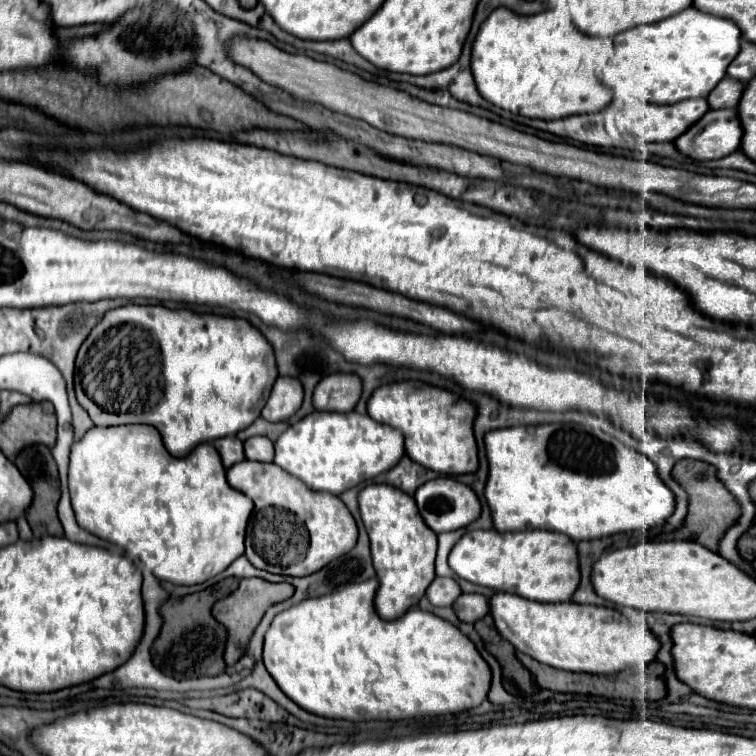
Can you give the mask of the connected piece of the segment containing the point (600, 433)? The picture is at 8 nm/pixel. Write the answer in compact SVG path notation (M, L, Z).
M586 424L514 426L488 432L484 442L490 462L490 476L484 496L498 532L540 528L562 532L574 542L580 542L618 532L656 528L662 526L674 512L674 496L660 480L650 458L600 428Z

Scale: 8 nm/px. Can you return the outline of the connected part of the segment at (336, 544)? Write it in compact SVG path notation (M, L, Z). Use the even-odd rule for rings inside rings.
M242 460L240 464L234 464L228 470L228 482L232 488L250 496L254 500L256 510L262 510L266 506L278 506L278 508L286 508L286 510L298 514L304 520L304 524L310 532L310 548L308 548L306 558L300 564L296 564L294 570L290 572L292 576L308 576L312 572L318 572L328 562L348 554L356 546L358 526L356 526L356 520L352 518L350 510L344 506L344 502L334 494L310 490L302 480L284 472L280 466Z

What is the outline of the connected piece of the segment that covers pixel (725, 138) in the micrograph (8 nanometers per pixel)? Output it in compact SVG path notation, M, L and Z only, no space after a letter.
M710 110L688 132L676 138L676 148L694 160L724 158L740 148L742 124L738 110Z

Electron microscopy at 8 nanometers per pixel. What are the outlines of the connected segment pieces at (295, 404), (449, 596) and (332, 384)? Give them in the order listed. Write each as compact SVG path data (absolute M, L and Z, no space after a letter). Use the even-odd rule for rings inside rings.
M280 376L262 410L262 418L266 418L268 422L288 420L300 408L302 400L304 400L304 388L300 380Z
M434 578L434 582L426 590L426 598L434 606L452 606L460 594L462 594L462 590L456 584L456 580L452 580L452 578Z
M336 372L320 380L314 390L314 406L316 410L332 410L332 412L350 412L358 404L362 396L362 380L356 374Z

